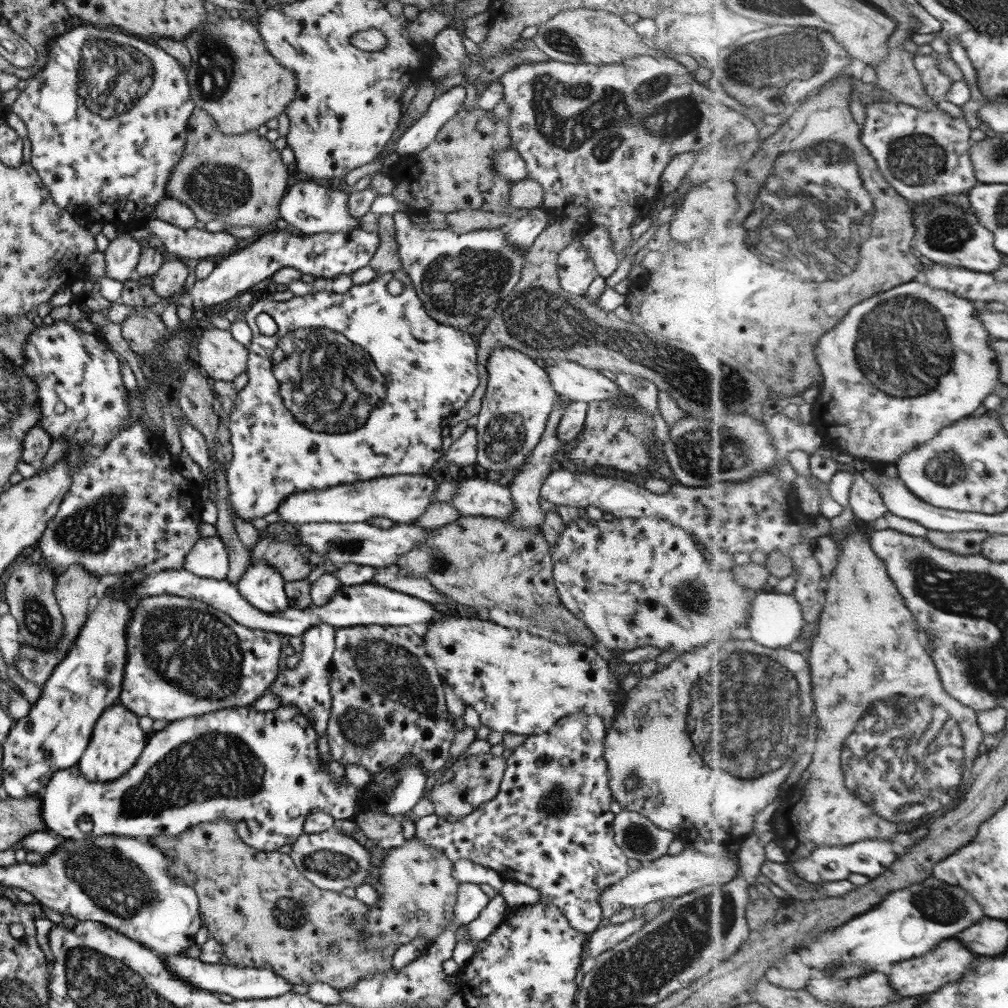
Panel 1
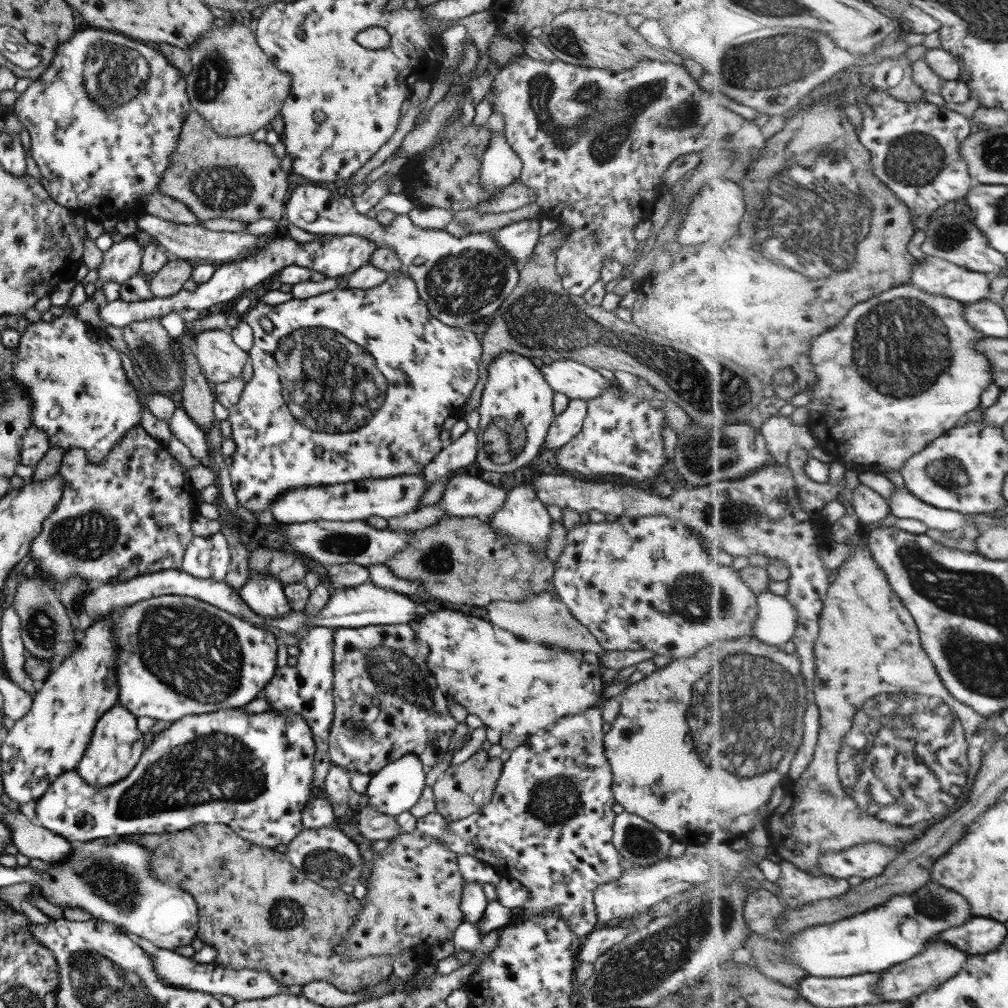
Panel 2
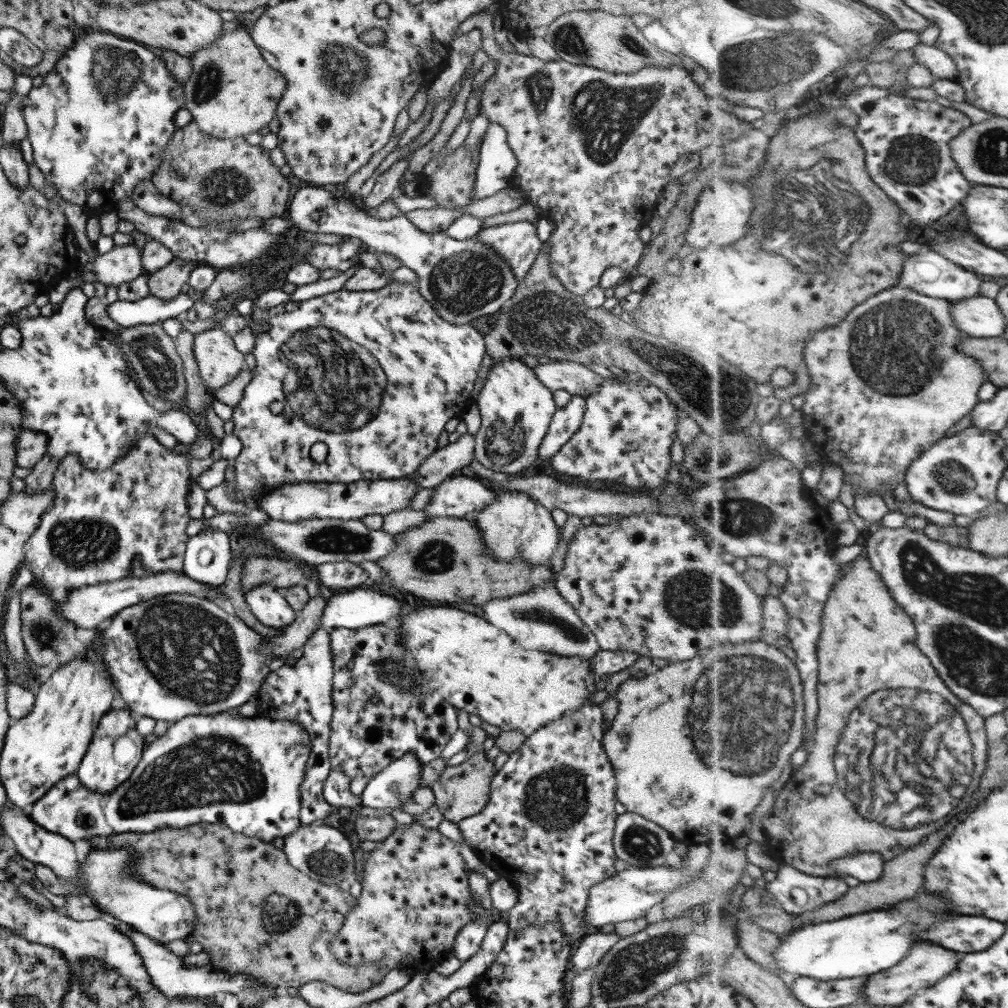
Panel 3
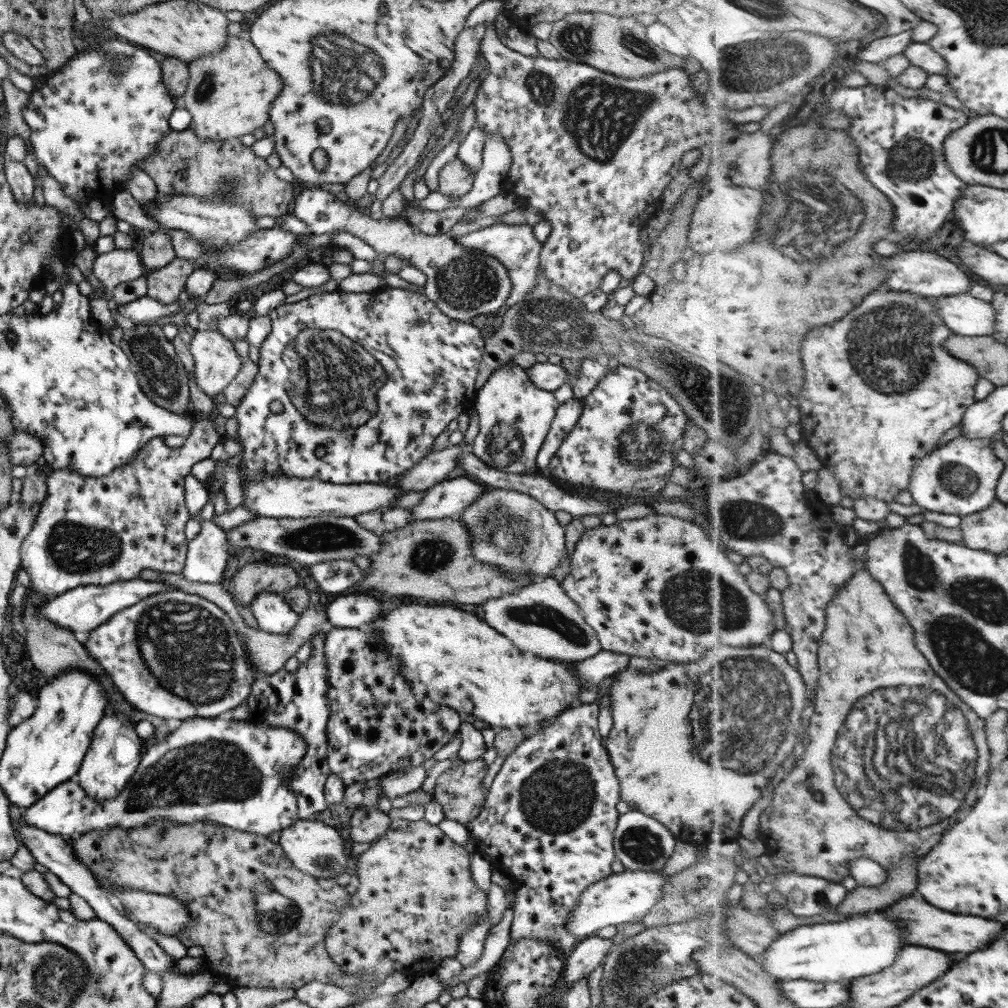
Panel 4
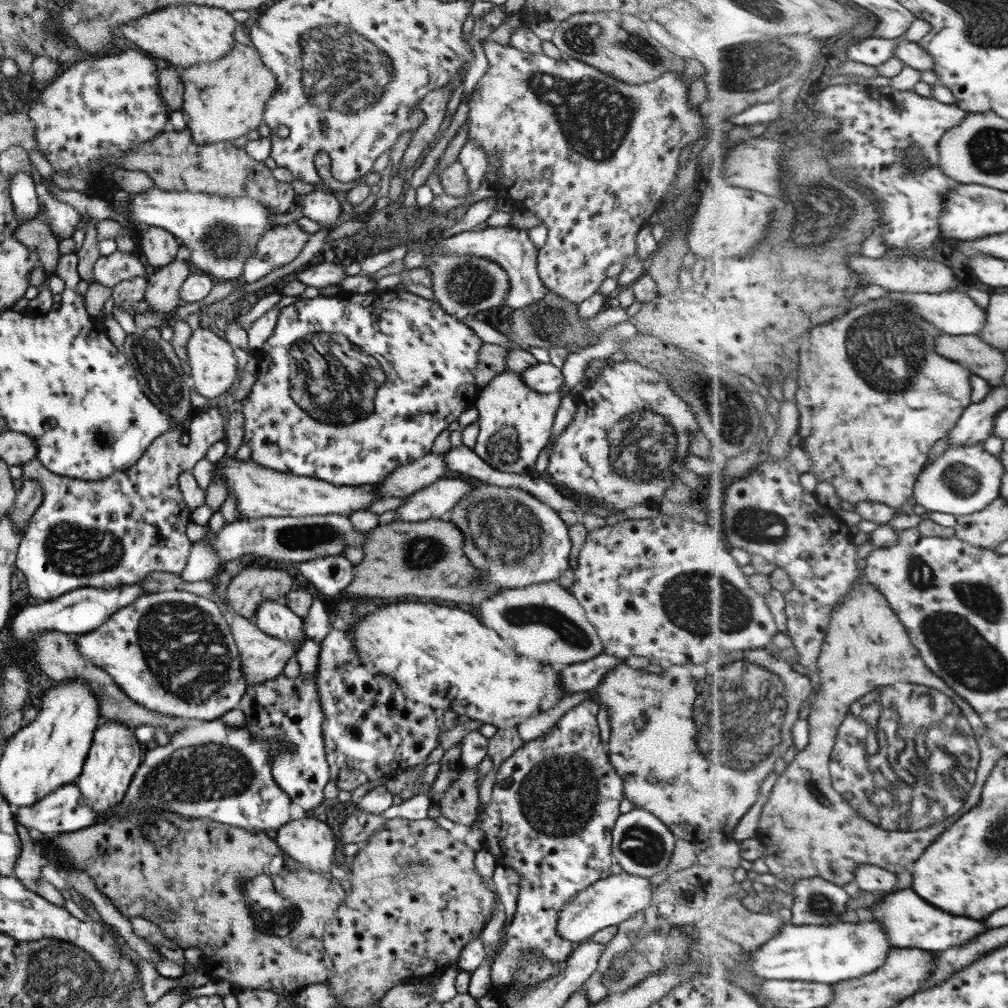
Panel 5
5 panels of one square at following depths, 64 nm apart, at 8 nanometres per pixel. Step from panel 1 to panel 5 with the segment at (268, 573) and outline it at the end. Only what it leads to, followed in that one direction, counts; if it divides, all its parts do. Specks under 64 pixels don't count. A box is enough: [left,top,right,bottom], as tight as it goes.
[253,601,303,651]

